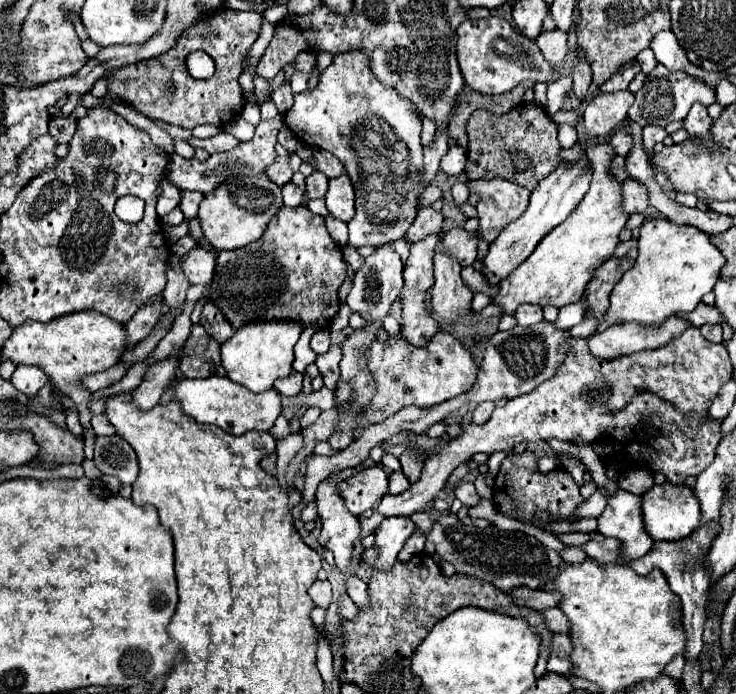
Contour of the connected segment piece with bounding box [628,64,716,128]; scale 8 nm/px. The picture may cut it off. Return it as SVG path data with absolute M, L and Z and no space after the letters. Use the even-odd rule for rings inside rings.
M658 64L648 76L644 86L634 94L634 104L630 106L628 118L636 124L640 124L642 128L646 124L652 126L660 126L666 128L668 122L674 120L684 120L690 106L694 102L700 102L704 106L710 106L712 102L716 102L716 94L712 88L708 88L708 84L700 82L700 80L692 80L692 76L682 76L680 72L668 72L668 68L664 68L662 64Z

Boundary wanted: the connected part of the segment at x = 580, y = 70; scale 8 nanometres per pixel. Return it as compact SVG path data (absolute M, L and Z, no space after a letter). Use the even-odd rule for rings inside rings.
M578 62L576 64L576 68L574 68L574 72L572 72L572 78L574 78L574 94L576 94L576 98L580 98L580 100L584 100L584 96L586 96L586 92L588 92L588 86L590 86L590 82L592 82L592 72L590 72L590 66L588 66L588 62Z

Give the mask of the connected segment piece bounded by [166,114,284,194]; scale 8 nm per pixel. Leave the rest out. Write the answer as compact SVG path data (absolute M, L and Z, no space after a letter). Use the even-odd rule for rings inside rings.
M282 114L272 118L272 120L262 120L260 126L256 128L254 132L254 140L250 142L240 142L236 148L232 148L230 152L220 152L220 154L212 154L208 160L204 162L198 162L194 158L186 160L178 154L172 154L170 156L170 164L168 164L168 170L166 170L166 176L168 180L180 188L180 190L198 190L202 194L208 194L212 192L214 188L218 188L220 184L232 180L232 178L238 178L238 176L246 176L246 178L252 178L252 176L262 176L266 172L266 168L274 162L276 158L276 134L278 130L284 126L284 120L282 120Z

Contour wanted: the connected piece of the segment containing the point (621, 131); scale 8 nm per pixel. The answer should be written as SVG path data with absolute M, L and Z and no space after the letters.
M626 126L618 128L618 130L614 132L614 136L610 138L610 144L614 146L616 154L628 156L628 152L634 148L634 138L632 138L632 134L630 134L630 128L626 128Z

